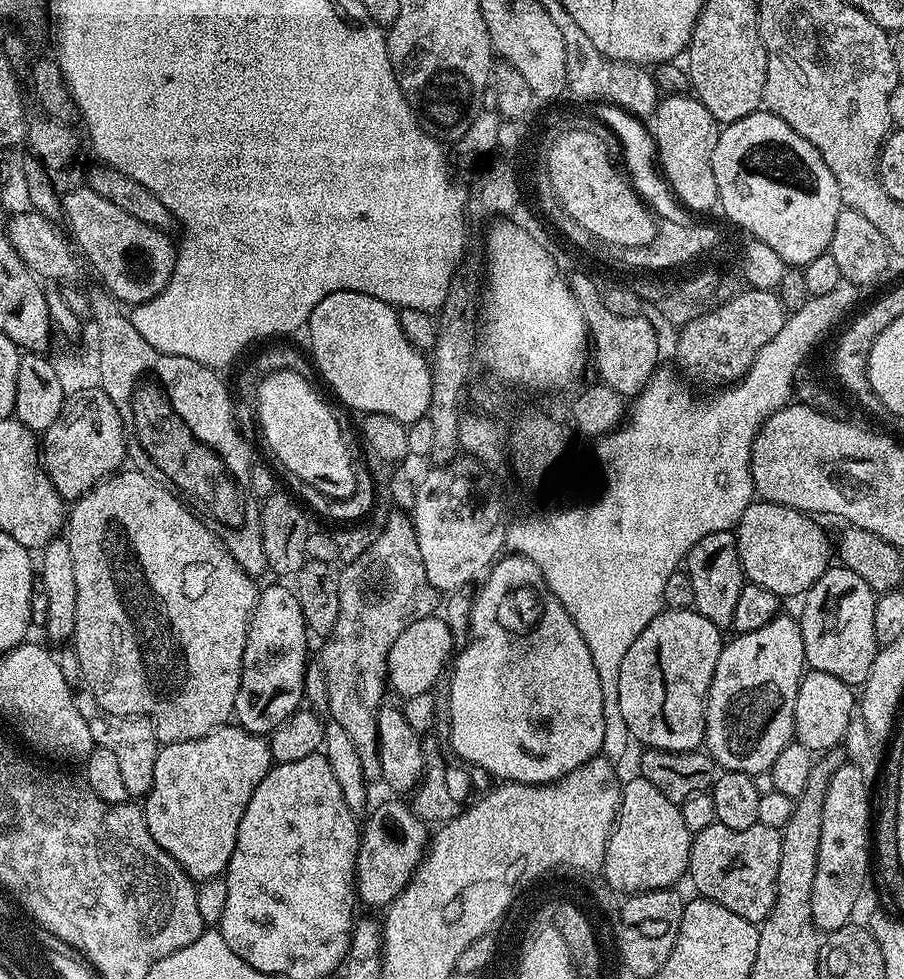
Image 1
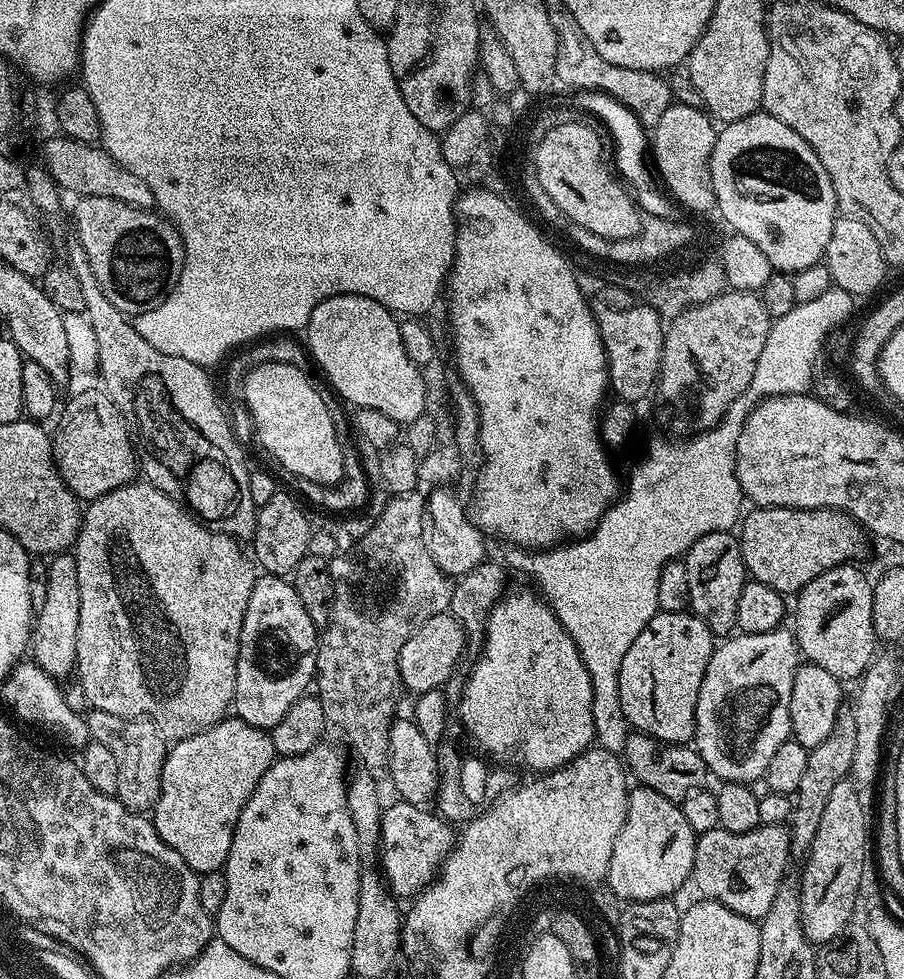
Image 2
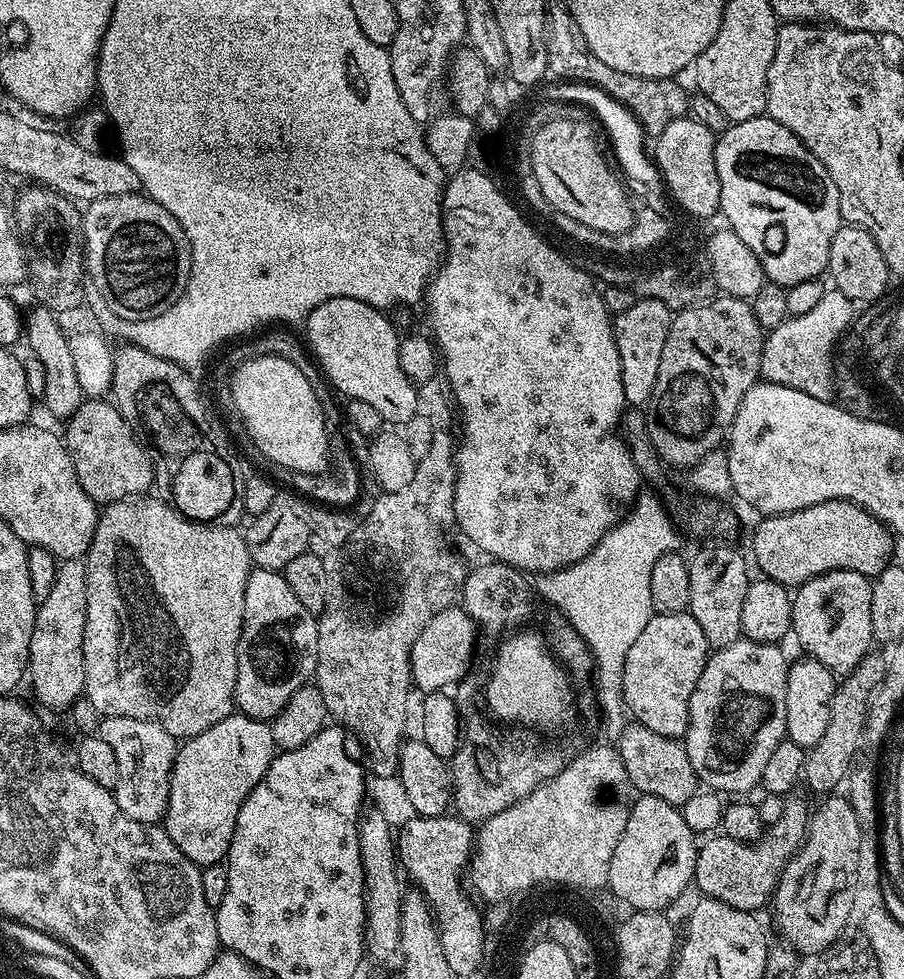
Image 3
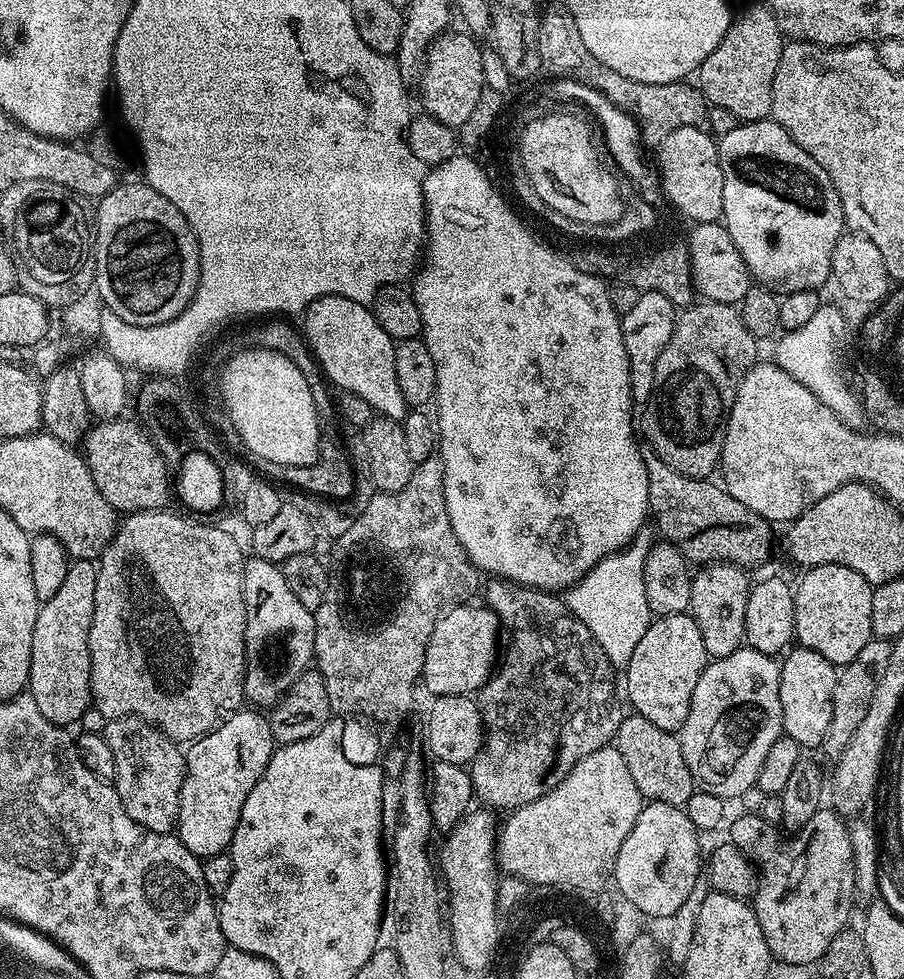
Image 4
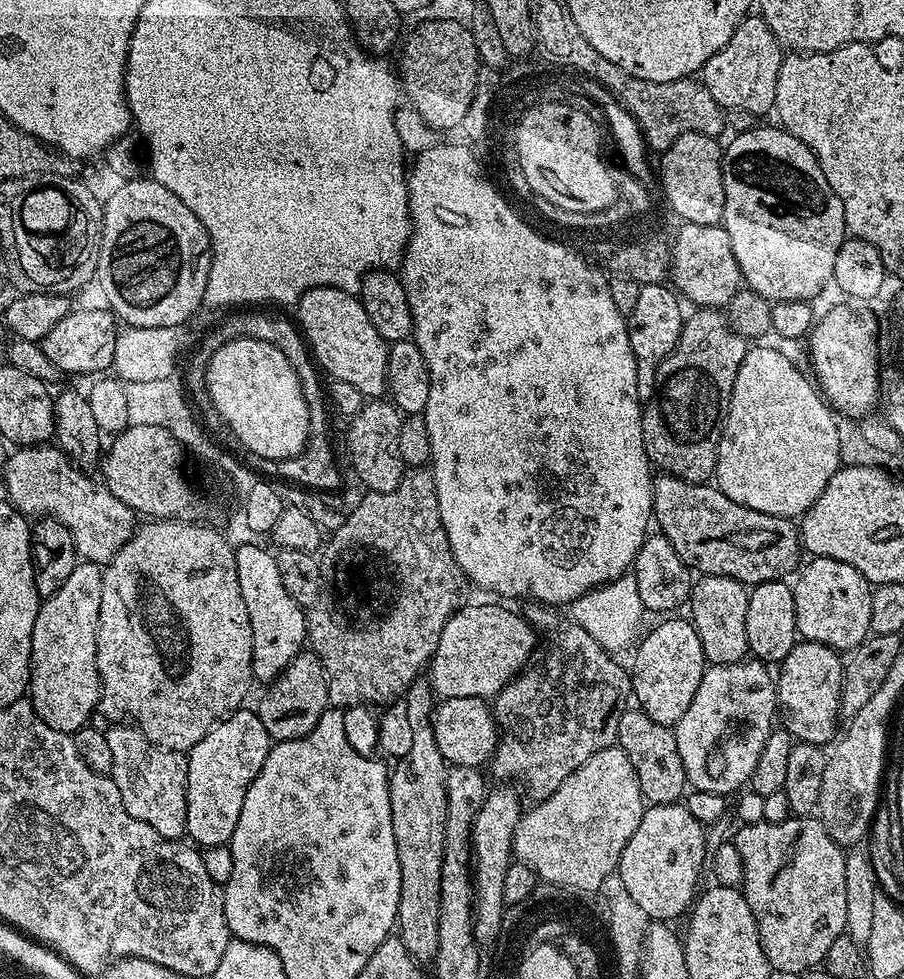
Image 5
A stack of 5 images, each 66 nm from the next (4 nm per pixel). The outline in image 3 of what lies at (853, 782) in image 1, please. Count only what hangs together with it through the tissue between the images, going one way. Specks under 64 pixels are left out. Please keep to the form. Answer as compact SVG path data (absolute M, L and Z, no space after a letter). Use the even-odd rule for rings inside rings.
M832 794L821 800L824 801L817 808L815 805L811 813L803 844L781 870L770 901L771 907L776 907L776 924L785 936L781 937L789 948L800 954L826 951L834 938L847 928L853 905L852 884L859 846L857 814L843 794Z

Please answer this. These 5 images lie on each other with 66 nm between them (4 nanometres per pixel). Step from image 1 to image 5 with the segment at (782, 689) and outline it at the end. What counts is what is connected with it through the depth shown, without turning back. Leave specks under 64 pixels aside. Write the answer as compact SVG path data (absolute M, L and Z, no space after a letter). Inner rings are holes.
M755 658L738 664L705 667L702 682L698 682L698 690L694 690L694 698L686 714L682 714L674 726L678 754L682 754L682 766L688 775L689 785L695 791L727 797L728 792L739 793L751 781L754 766L758 766L758 754L762 754L762 746L766 746L766 738L770 738L778 720L776 682L773 673L768 673L764 668L767 667Z

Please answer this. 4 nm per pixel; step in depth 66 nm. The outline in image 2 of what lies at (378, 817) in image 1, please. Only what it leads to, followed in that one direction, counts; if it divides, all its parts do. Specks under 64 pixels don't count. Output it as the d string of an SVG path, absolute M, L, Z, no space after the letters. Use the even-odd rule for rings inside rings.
M401 799L395 803L390 806L388 804L381 814L378 868L392 896L412 898L436 879L440 865L452 849L454 828L443 816L427 807L407 804Z

